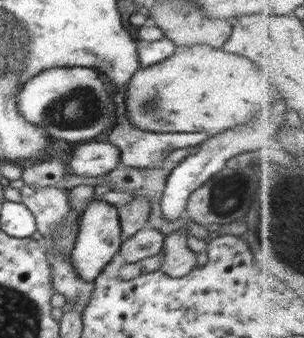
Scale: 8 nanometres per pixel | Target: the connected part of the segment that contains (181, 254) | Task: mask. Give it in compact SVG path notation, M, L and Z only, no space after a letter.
M180 228L164 238L161 270L170 277L186 276L196 267L196 254L187 246L186 232Z

